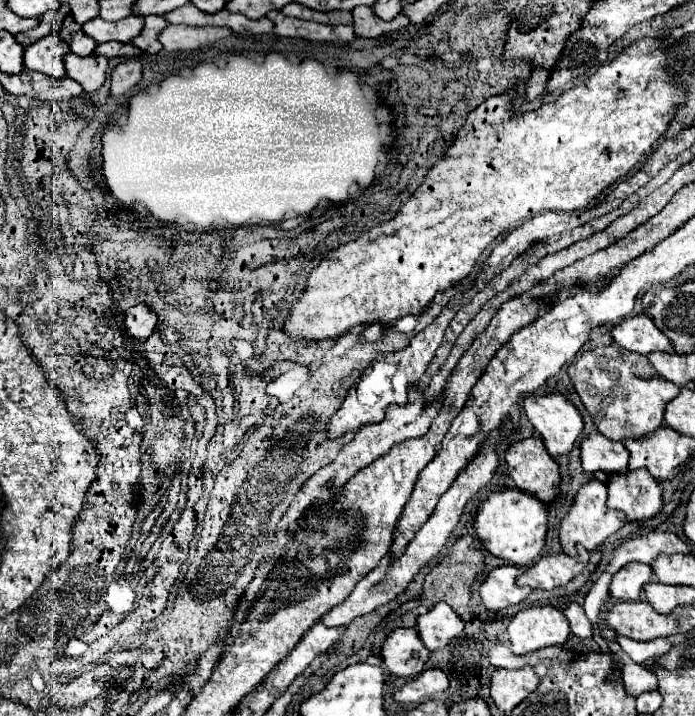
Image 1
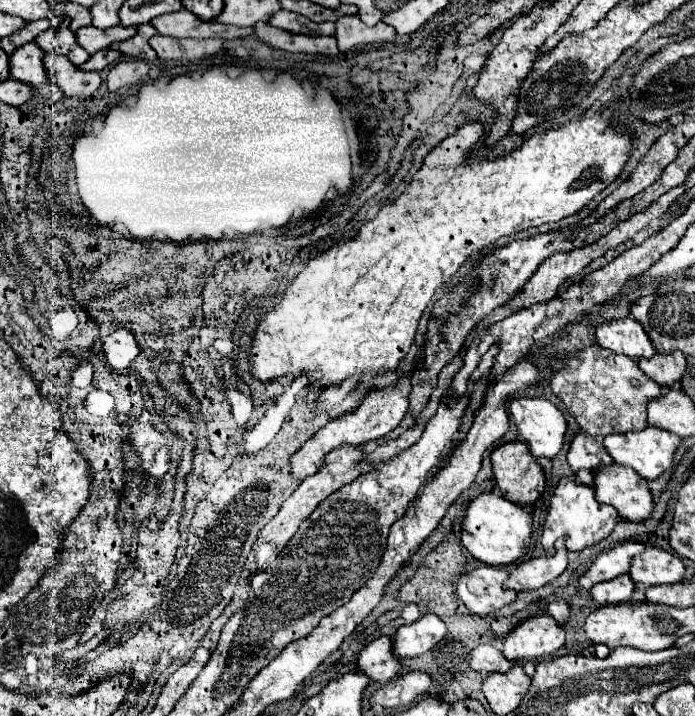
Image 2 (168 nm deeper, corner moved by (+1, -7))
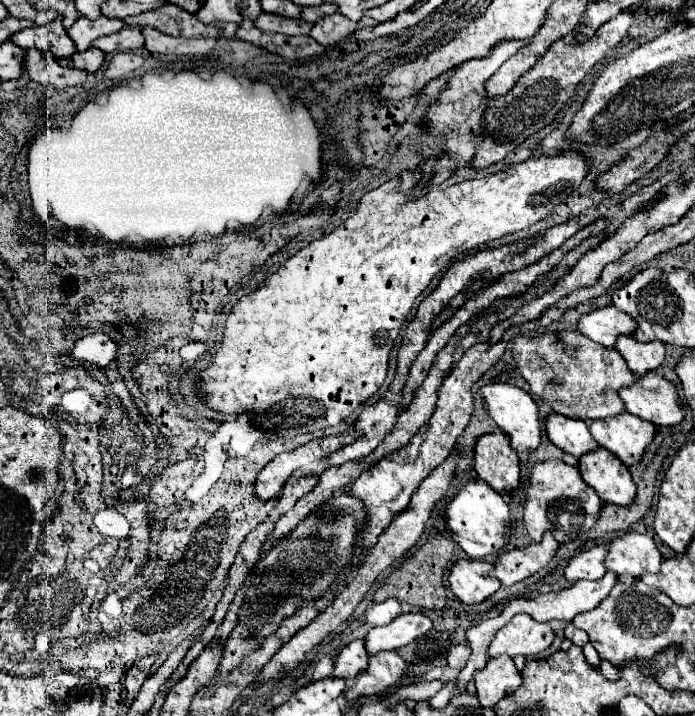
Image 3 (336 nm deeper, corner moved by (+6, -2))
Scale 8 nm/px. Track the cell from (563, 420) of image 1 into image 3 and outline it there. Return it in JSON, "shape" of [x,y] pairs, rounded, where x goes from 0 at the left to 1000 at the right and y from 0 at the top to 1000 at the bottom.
{"shape":[[[711,535],[711,538],[696,538],[691,543],[699,560],[699,574],[702,580],[717,591],[717,596],[734,610],[734,622],[742,624],[757,624],[757,627],[771,627],[780,619],[780,585],[777,585],[777,571],[774,563],[765,557],[763,549],[742,538],[731,535]]]}

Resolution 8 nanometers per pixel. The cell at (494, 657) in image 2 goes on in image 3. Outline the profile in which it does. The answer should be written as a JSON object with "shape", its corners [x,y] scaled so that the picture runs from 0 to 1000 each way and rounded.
{"shape":[[[662,898],[662,901],[650,904],[647,912],[645,912],[645,929],[653,932],[653,934],[665,934],[665,932],[671,929],[676,912],[679,912],[679,909],[676,909],[676,904],[673,904],[671,898]]]}

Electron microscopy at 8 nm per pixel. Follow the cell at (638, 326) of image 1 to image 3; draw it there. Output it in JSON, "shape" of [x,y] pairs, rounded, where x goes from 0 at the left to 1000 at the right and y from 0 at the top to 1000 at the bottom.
{"shape":[[[875,426],[837,440],[832,448],[832,462],[869,485],[886,485],[889,471],[909,471],[915,465],[915,451],[906,440],[889,434],[883,426]]]}

